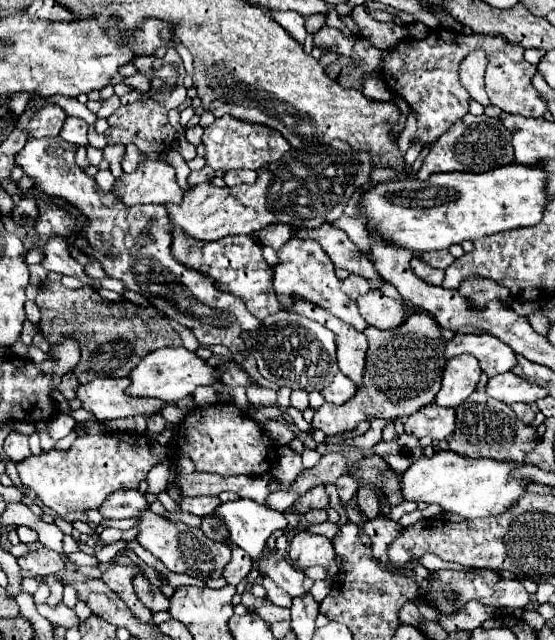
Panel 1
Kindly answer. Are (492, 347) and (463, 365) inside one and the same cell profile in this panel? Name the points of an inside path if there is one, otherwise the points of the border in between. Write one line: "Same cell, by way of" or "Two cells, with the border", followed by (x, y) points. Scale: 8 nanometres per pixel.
Two cells, with the border (447, 361), (451, 360), (452, 358), (458, 357), (462, 354), (471, 354), (472, 356), (476, 357), (476, 360), (478, 360), (480, 368), (483, 371)

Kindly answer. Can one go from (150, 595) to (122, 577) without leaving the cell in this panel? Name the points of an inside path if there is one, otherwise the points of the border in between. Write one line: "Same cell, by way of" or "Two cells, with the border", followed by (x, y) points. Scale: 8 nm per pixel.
Two cells, with the border (142, 573), (134, 576), (132, 586), (140, 602), (153, 613)

